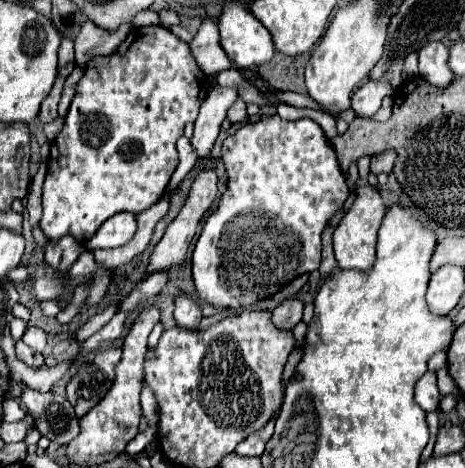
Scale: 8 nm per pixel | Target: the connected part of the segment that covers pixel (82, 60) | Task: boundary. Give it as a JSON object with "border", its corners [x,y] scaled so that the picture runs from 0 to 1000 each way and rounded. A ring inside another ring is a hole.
{"border":[[[185,43],[172,60],[168,81],[159,85],[159,103],[163,103],[163,137],[185,137],[189,128],[198,128],[202,120],[232,120],[241,115],[275,77],[275,68],[284,64],[284,56],[258,56],[249,68],[228,68],[211,56],[202,56],[202,47]]]}

